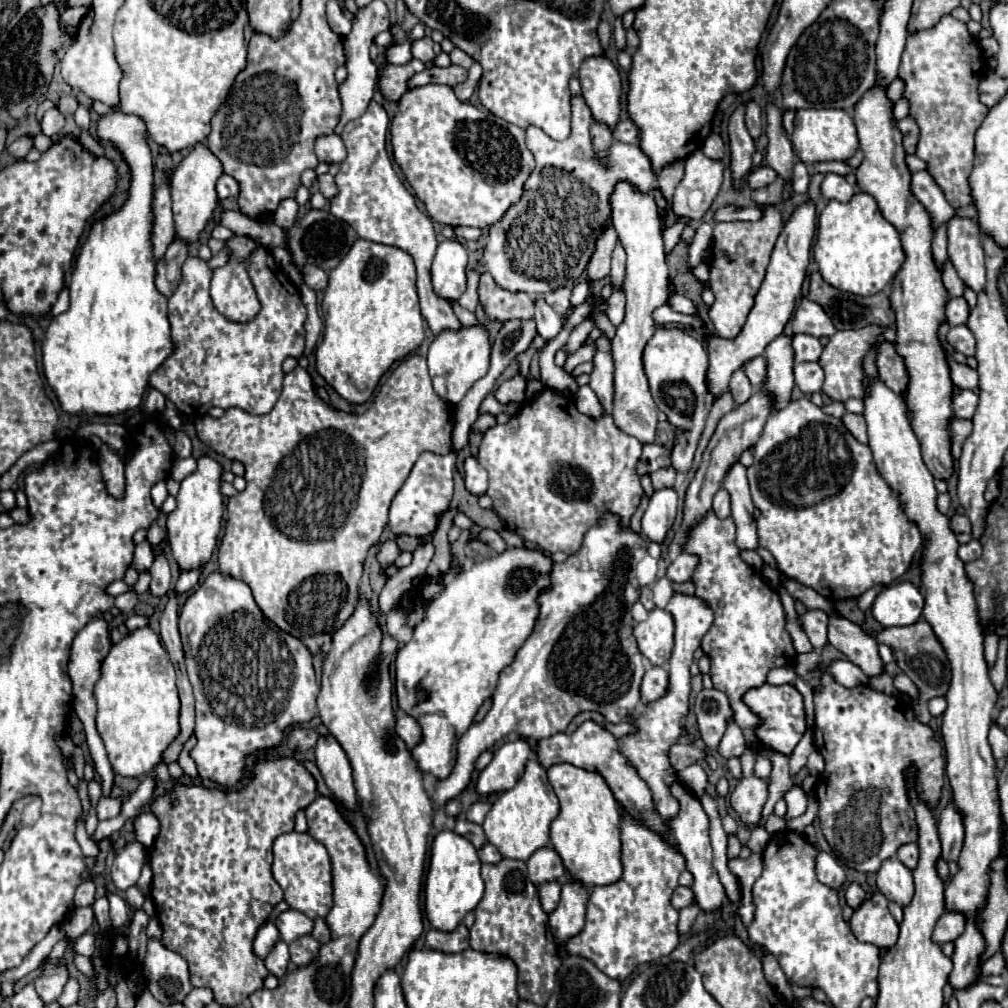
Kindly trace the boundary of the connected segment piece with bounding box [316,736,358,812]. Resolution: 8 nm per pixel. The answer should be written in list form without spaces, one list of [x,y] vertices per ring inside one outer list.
[[[320,736],[316,744],[316,766],[324,776],[326,786],[338,798],[338,802],[346,810],[354,810],[358,806],[354,778],[352,778],[352,766],[342,750],[342,746],[336,742],[334,736]]]

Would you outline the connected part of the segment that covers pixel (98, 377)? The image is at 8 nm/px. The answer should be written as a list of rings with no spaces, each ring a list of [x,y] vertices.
[[[110,112],[98,122],[98,138],[112,140],[114,146],[124,154],[132,170],[130,196],[126,204],[112,216],[96,222],[86,238],[74,272],[70,290],[70,308],[54,316],[44,338],[42,362],[44,376],[54,390],[62,410],[72,416],[118,416],[134,410],[142,404],[142,396],[148,388],[150,374],[170,356],[170,322],[166,312],[166,298],[154,286],[154,258],[150,248],[150,228],[152,228],[152,156],[146,144],[146,128],[138,116],[126,116],[120,112]]]

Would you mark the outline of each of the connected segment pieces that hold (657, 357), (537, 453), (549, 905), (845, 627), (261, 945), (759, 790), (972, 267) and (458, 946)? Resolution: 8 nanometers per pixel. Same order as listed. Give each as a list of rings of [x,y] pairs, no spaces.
[[[658,326],[644,348],[644,370],[656,406],[668,416],[668,422],[674,428],[672,466],[676,470],[688,470],[714,402],[714,394],[708,384],[708,352],[690,334],[678,328]]]
[[[544,388],[542,390],[542,396],[536,396],[534,400],[528,400],[526,404],[522,404],[520,412],[510,418],[506,424],[496,424],[492,426],[490,430],[484,432],[484,438],[482,438],[482,444],[480,444],[480,452],[478,452],[478,460],[480,464],[488,470],[488,496],[494,500],[494,512],[502,518],[504,526],[512,532],[516,532],[518,536],[522,536],[524,540],[530,540],[530,542],[536,542],[540,544],[544,550],[548,550],[550,554],[554,554],[556,550],[562,550],[564,554],[574,554],[578,552],[578,548],[582,546],[582,538],[584,534],[596,526],[600,522],[600,518],[604,518],[604,514],[612,512],[620,518],[620,524],[622,526],[630,526],[630,518],[632,514],[636,512],[638,504],[640,504],[640,498],[644,494],[642,486],[640,486],[640,478],[638,478],[638,472],[636,472],[636,466],[640,462],[640,456],[642,456],[642,444],[638,440],[634,440],[632,436],[624,434],[622,430],[616,428],[612,416],[602,416],[598,420],[594,418],[588,418],[584,414],[580,414],[574,406],[574,398],[572,396],[566,396],[566,394],[558,394],[556,390],[550,390],[550,388]]]
[[[544,882],[538,886],[538,894],[540,894],[540,902],[542,908],[550,914],[560,900],[560,884],[558,882]]]
[[[832,616],[828,622],[828,642],[844,652],[848,660],[856,664],[868,678],[884,672],[884,662],[878,656],[878,642],[864,634],[858,624],[842,616]]]
[[[266,922],[260,926],[256,938],[254,938],[254,954],[258,958],[264,958],[272,948],[274,944],[280,940],[280,934],[278,934],[278,928],[272,924],[272,922]]]
[[[754,748],[744,750],[744,754],[740,756],[744,778],[738,782],[736,790],[730,796],[732,808],[740,814],[742,822],[746,822],[750,826],[754,826],[758,822],[762,806],[766,802],[766,794],[768,794],[766,784],[752,776],[752,768],[756,764],[756,758],[758,758],[758,754]]]
[[[954,216],[948,222],[948,258],[962,284],[980,294],[986,284],[986,268],[982,238],[974,220]]]
[[[460,924],[454,932],[438,932],[438,930],[430,930],[426,934],[426,948],[430,950],[438,950],[438,952],[450,952],[450,954],[458,954],[466,948],[470,948],[468,942],[468,928],[464,924]]]

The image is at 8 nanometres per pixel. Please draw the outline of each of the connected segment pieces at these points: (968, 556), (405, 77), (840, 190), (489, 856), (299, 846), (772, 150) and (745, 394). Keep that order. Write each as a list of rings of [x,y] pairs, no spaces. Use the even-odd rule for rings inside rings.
[[[972,538],[968,544],[962,544],[960,550],[958,550],[958,556],[960,556],[960,560],[964,560],[964,562],[978,560],[978,558],[982,556],[982,544],[980,544],[980,540]]]
[[[412,58],[408,64],[404,66],[394,66],[394,64],[388,64],[382,72],[380,72],[380,78],[378,78],[378,88],[382,92],[382,96],[388,100],[388,102],[398,102],[400,96],[408,90],[408,80],[422,72],[426,66]]]
[[[826,174],[820,190],[824,198],[828,200],[834,198],[838,202],[848,202],[854,196],[854,188],[846,182],[844,176],[838,176],[838,174]]]
[[[488,842],[488,844],[484,844],[482,848],[478,848],[478,856],[480,856],[480,860],[482,862],[490,862],[490,864],[496,864],[498,860],[502,860],[502,856],[500,856],[500,852]]]
[[[286,832],[274,840],[274,880],[284,890],[284,900],[290,908],[308,918],[324,918],[332,908],[332,864],[328,850],[310,832]]]
[[[768,104],[766,114],[768,114],[766,134],[770,138],[768,148],[766,148],[766,162],[770,168],[774,168],[778,172],[778,176],[782,180],[792,180],[794,150],[782,128],[782,112],[776,106]]]
[[[740,366],[740,368],[732,374],[732,378],[730,378],[730,392],[732,392],[736,404],[742,404],[742,402],[746,402],[746,400],[750,398],[752,386],[750,386],[750,380],[748,380],[748,376],[746,376],[746,372],[744,372],[744,366]]]

